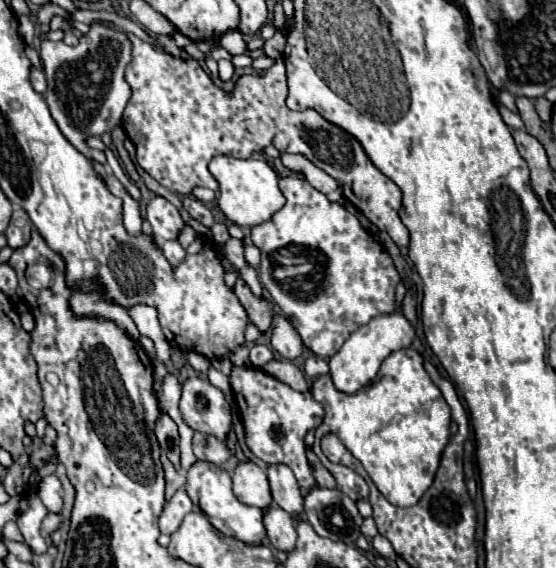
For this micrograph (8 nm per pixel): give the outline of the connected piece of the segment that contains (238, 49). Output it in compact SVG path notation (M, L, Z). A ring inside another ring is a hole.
M237 30L224 33L219 41L222 47L232 56L247 55L253 59L267 56L262 49L248 50L243 35Z

